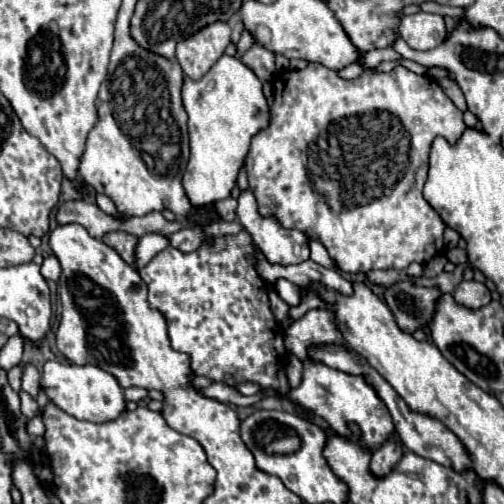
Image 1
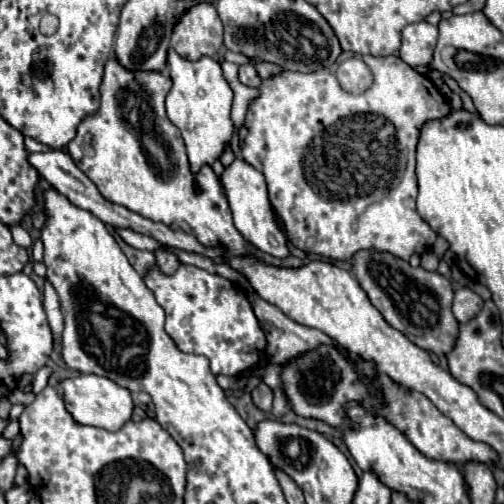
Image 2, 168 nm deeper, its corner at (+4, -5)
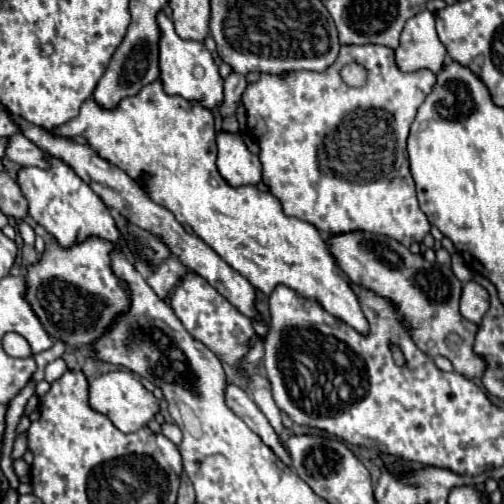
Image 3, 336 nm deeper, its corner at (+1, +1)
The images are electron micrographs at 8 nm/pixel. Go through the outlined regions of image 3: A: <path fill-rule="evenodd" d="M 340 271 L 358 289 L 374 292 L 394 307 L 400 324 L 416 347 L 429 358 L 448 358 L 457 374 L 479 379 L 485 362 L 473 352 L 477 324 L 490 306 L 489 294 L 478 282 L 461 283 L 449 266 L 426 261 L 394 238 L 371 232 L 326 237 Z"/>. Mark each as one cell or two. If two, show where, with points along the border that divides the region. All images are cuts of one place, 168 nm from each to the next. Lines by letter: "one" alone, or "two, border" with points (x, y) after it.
A: two, border (463, 284), (458, 300), (458, 311), (465, 319), (476, 325)

